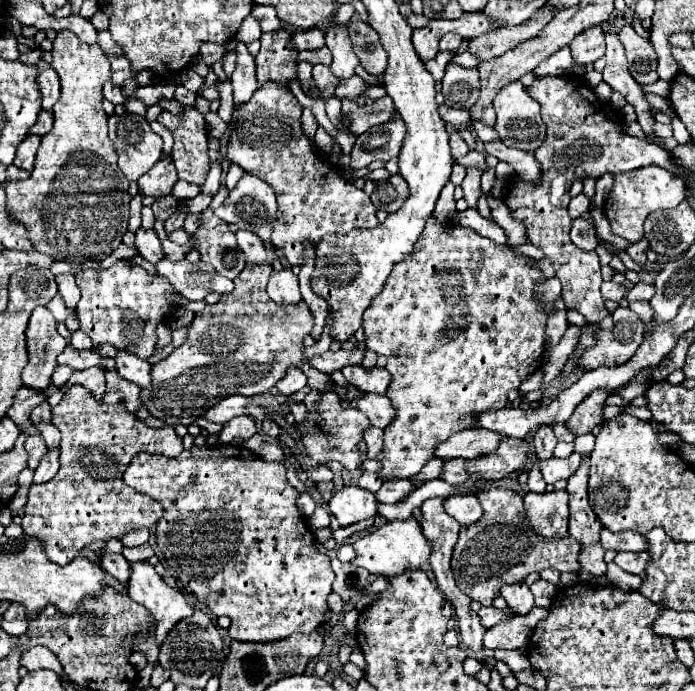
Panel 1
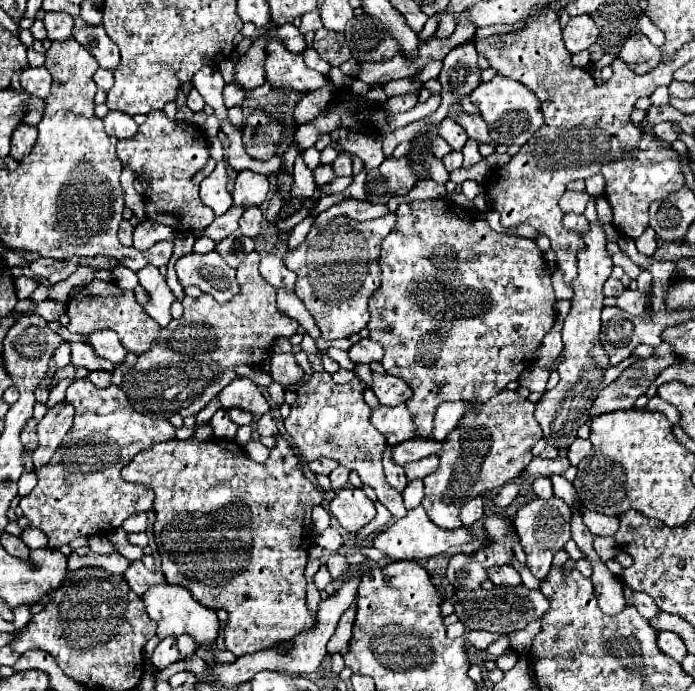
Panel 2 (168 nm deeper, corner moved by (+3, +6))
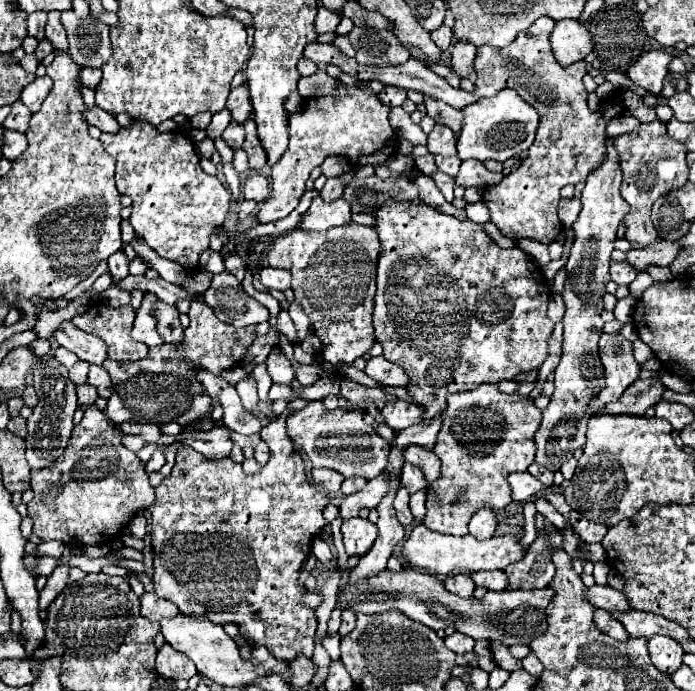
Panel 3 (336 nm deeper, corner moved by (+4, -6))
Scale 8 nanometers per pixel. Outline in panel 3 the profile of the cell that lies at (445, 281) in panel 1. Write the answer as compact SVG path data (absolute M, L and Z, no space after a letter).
M387 200L373 212L373 216L375 216L375 230L377 230L377 236L381 242L381 252L379 252L379 260L377 260L375 312L373 312L375 336L377 336L377 342L383 344L383 356L389 362L399 364L409 374L411 384L407 386L407 392L413 396L415 404L425 408L425 414L423 414L425 418L435 418L435 416L443 414L443 410L447 408L447 404L445 404L447 394L475 390L479 384L485 384L485 382L497 384L503 378L513 380L519 372L535 370L545 362L545 358L549 356L547 340L555 326L547 316L547 302L549 302L551 290L549 290L549 284L547 284L543 272L539 270L539 266L535 266L535 262L531 258L527 258L525 252L521 252L519 248L509 248L509 250L499 248L493 242L493 238L483 230L483 226L479 226L471 220L461 220L461 218L443 214L443 212L431 208L429 204L423 204L423 200Z

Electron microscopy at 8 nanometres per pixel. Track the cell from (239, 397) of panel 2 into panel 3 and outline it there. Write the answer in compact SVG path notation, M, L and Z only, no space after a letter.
M251 376L251 378L243 378L235 388L237 388L237 394L241 396L243 408L249 410L249 412L253 412L253 408L255 408L257 402L259 402L259 398L257 398L257 382L255 382L255 378L253 378L253 376Z

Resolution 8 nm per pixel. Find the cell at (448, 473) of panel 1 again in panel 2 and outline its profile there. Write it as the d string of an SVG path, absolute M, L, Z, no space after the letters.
M432 454L432 456L426 456L424 460L404 464L404 470L406 470L408 480L416 480L416 478L426 478L428 474L432 474L438 468L438 464L440 464L440 458Z

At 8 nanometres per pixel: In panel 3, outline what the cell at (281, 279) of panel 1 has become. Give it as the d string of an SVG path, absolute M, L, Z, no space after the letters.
M263 268L259 272L259 278L261 278L261 284L265 288L275 288L275 290L287 290L289 284L291 284L291 274L287 270L279 270L279 268Z

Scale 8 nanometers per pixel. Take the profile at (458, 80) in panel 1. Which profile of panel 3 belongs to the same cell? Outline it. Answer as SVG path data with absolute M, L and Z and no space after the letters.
M467 40L455 42L451 66L455 68L455 72L459 72L461 78L467 78L473 72L473 60L475 60L475 46L467 44Z

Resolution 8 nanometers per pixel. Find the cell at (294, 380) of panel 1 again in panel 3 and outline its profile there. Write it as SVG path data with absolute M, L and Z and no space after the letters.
M271 352L265 360L265 366L267 366L267 372L269 376L273 378L273 382L277 384L291 384L295 372L291 368L291 362L281 354L281 352Z

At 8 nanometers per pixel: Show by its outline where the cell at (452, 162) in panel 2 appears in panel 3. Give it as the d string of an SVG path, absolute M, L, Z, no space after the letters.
M435 156L435 164L437 164L437 168L439 168L441 172L445 172L445 174L449 174L449 176L457 176L461 160L459 160L459 156L449 156L449 158Z

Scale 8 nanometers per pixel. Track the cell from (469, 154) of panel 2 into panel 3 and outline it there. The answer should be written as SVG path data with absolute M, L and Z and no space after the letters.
M501 90L495 96L483 98L475 104L465 106L463 110L463 128L457 142L459 158L477 158L481 162L495 158L499 162L505 162L509 158L517 158L521 152L525 152L537 132L539 116L533 106L529 106L515 90Z

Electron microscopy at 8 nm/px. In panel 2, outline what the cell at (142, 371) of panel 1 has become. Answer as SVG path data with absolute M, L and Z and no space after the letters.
M102 330L102 332L90 334L90 346L94 348L94 352L96 352L98 356L102 356L102 358L114 362L116 366L122 364L124 358L126 358L126 354L128 354L128 352L124 350L124 346L120 344L116 332L112 332L112 330Z

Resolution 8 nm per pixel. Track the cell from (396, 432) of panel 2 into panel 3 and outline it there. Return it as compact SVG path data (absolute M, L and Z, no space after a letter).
M409 446L405 450L405 462L417 466L419 470L423 470L423 476L427 480L427 484L435 482L439 478L439 458L429 452L429 450L423 450L421 446Z

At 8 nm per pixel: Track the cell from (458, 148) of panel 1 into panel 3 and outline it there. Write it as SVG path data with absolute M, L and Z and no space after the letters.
M435 124L435 128L429 134L427 140L427 148L431 154L441 154L441 156L455 156L455 134L451 132L451 128L443 126L443 124Z

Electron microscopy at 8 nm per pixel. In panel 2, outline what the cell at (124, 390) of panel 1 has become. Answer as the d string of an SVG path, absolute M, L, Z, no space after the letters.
M96 370L96 372L90 372L88 380L96 386L96 388L108 388L112 386L112 372L106 372L106 370Z

